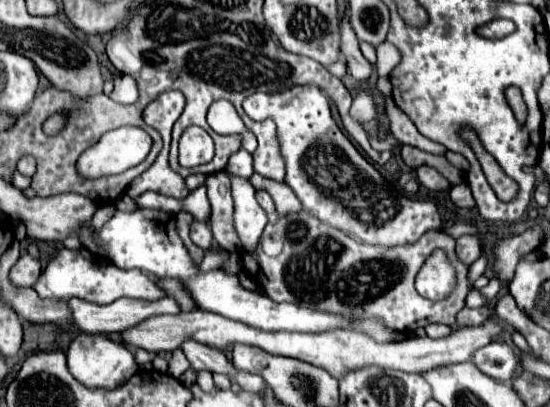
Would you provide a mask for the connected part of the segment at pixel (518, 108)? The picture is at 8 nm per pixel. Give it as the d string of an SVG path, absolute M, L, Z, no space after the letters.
M508 87L508 89L506 89L506 99L508 99L514 115L518 117L518 121L524 121L526 115L528 115L528 109L526 109L526 103L524 103L524 99L522 99L520 89L518 89L518 87Z

